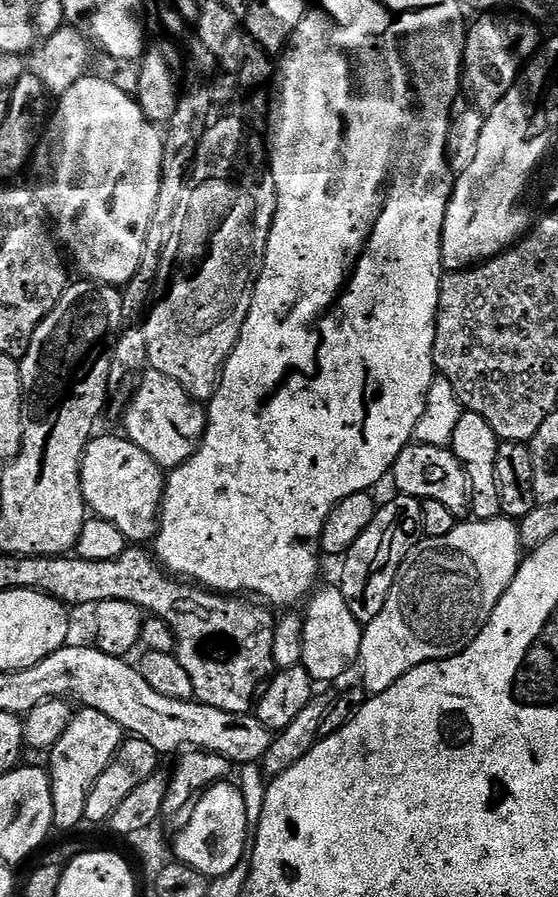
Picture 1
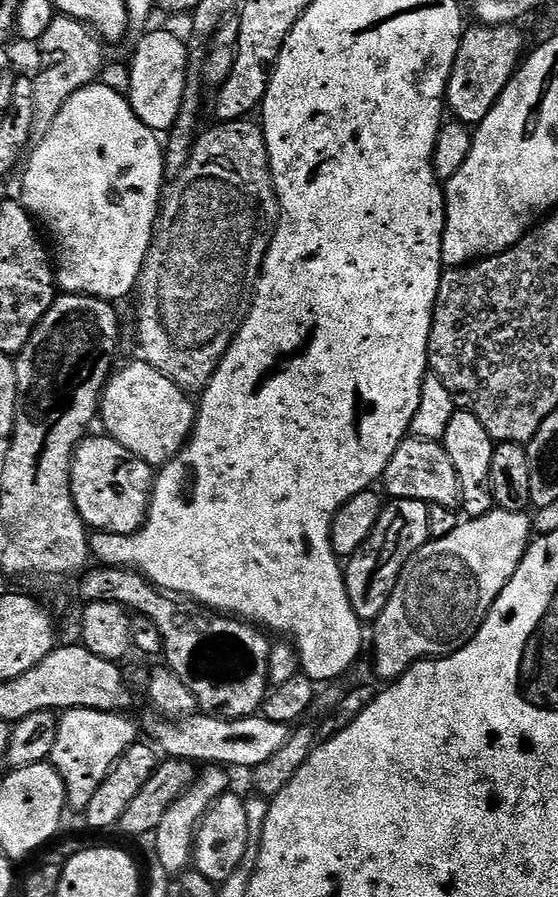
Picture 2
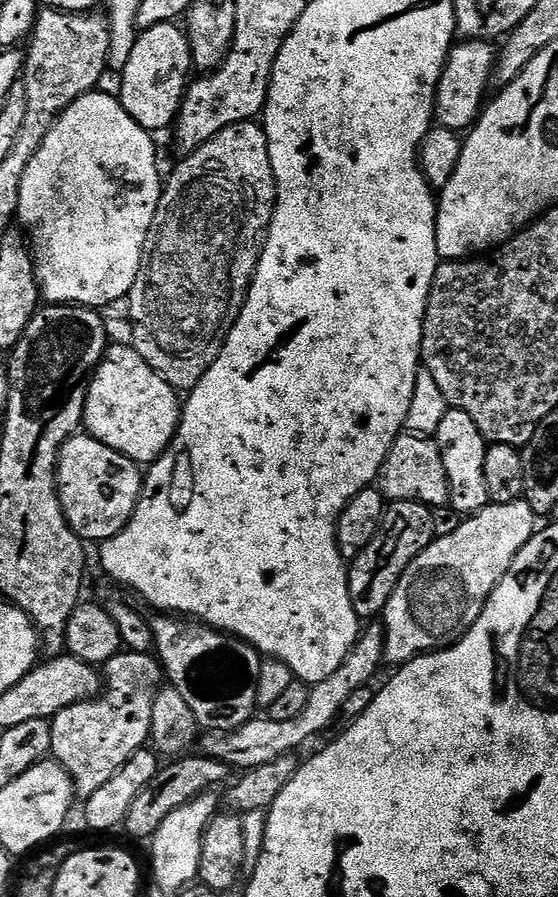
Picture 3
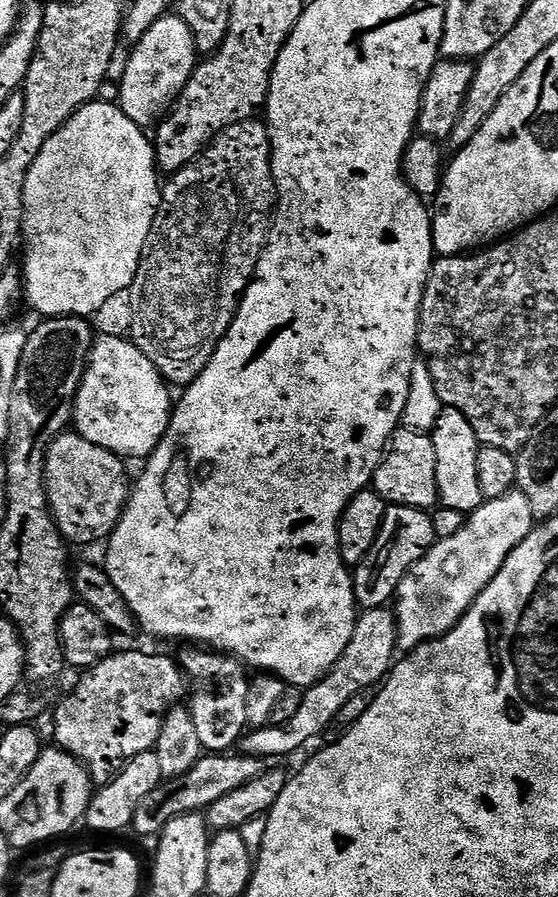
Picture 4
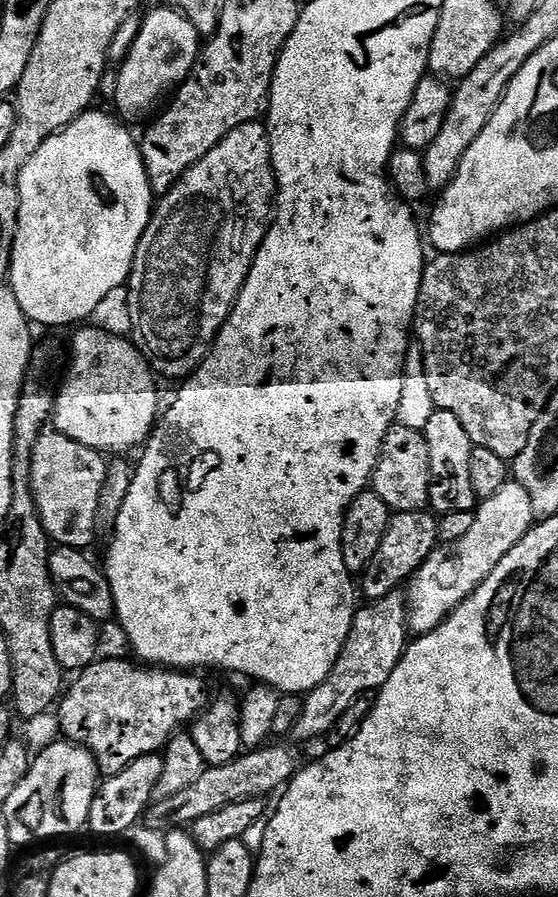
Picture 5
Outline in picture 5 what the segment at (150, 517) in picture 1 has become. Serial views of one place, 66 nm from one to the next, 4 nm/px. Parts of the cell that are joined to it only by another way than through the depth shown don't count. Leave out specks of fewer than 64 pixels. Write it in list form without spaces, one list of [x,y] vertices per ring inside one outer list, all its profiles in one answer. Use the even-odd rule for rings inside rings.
[[[55,430],[41,432],[32,451],[28,484],[32,488],[32,501],[36,503],[42,526],[53,545],[62,548],[79,548],[81,550],[88,550],[88,547],[91,546],[92,527],[98,524],[100,495],[108,477],[108,466],[109,461],[90,446],[82,446]]]

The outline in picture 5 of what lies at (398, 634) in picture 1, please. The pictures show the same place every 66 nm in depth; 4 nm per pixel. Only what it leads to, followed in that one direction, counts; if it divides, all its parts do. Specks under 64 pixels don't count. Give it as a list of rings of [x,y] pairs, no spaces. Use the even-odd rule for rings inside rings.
[[[510,482],[494,494],[494,498],[483,501],[475,509],[474,527],[458,542],[440,544],[422,562],[406,585],[408,597],[408,631],[413,637],[432,632],[444,619],[472,593],[479,584],[518,546],[518,542],[534,527],[530,510],[530,494],[522,486]]]

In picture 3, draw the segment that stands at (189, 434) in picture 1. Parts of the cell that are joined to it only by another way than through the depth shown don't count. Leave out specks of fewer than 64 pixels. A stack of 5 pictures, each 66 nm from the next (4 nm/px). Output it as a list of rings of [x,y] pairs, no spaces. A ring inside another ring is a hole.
[[[113,343],[92,376],[84,407],[87,435],[126,454],[136,464],[151,466],[165,450],[180,424],[182,400],[177,389],[163,380],[127,343]],[[125,344],[125,345],[124,345]]]

